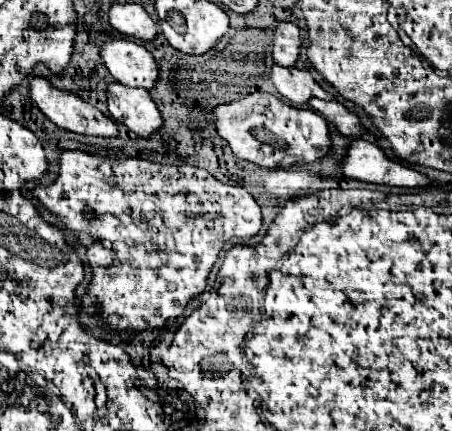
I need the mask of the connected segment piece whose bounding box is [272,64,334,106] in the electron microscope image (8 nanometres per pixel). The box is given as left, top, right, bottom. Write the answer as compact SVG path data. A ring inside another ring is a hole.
M274 64L272 68L272 82L290 104L302 106L308 104L310 98L322 98L322 100L334 100L332 94L320 88L320 84L310 76L308 70L298 68L284 68Z

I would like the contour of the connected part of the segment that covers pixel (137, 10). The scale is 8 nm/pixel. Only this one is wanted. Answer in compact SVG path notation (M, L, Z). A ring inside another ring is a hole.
M114 4L110 8L110 24L124 36L150 42L158 36L156 22L140 4Z

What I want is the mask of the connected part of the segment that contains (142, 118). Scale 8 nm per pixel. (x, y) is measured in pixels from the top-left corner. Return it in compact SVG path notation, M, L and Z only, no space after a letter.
M120 82L108 84L108 110L116 122L124 124L130 132L144 140L148 140L164 124L148 90L128 88Z

